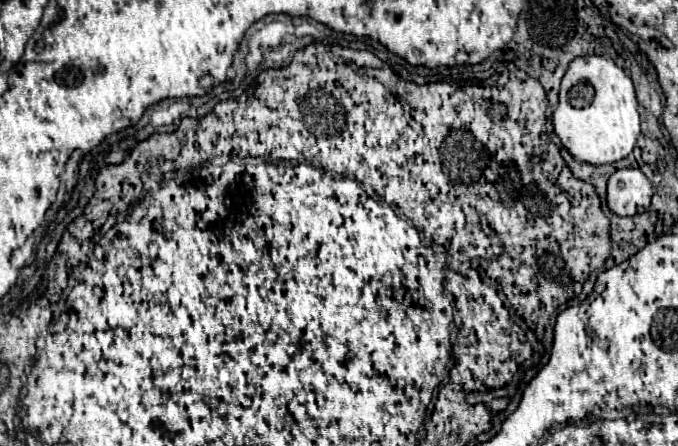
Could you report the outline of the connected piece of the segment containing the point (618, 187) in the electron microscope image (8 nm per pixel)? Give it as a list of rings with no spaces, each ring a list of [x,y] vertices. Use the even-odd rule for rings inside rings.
[[[620,168],[608,180],[608,208],[618,216],[636,216],[648,210],[652,184],[638,168]]]

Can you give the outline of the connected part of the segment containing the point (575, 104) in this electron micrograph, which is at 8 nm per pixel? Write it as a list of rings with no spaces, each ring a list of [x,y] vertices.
[[[578,56],[562,78],[560,102],[552,116],[554,132],[578,162],[610,164],[626,158],[640,134],[638,100],[634,84],[614,60],[604,56]]]

